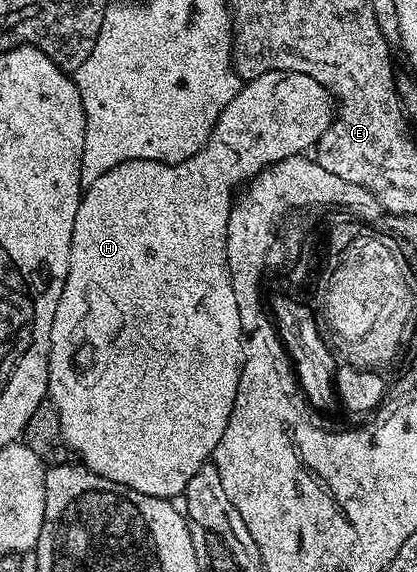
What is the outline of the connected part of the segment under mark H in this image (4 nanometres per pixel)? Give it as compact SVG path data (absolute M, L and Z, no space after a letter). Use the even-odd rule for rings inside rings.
M267 71L242 84L235 99L231 99L223 115L219 115L205 146L191 155L191 159L174 165L147 159L124 161L99 175L95 183L84 186L79 211L75 211L75 227L71 231L67 279L51 323L47 397L59 411L59 423L63 427L66 443L79 458L80 464L95 471L95 475L103 475L103 479L111 479L111 483L131 487L131 491L139 491L143 495L177 499L184 494L192 476L212 458L215 447L219 447L219 439L223 439L223 431L227 431L227 419L231 419L231 411L235 407L242 362L239 303L235 303L235 287L231 287L231 271L227 263L227 219L235 204L233 192L241 184L244 186L252 182L270 165L288 157L300 157L312 150L327 127L331 127L334 116L335 98L326 85L319 83L319 79L311 79L311 75L303 75L299 71Z

